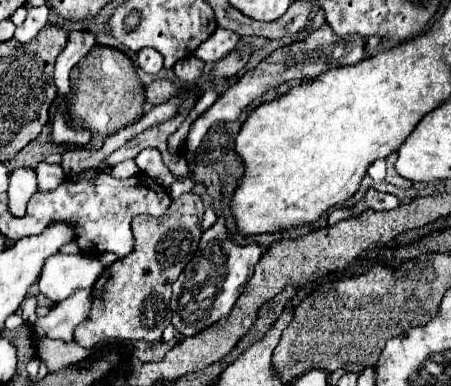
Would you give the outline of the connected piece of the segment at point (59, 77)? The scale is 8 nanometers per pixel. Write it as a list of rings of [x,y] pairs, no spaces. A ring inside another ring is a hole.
[[[72,30],[66,48],[62,50],[62,54],[56,60],[56,68],[54,68],[54,82],[58,88],[58,96],[68,104],[70,98],[70,70],[76,66],[76,62],[80,58],[84,58],[90,48],[96,44],[96,32],[90,30]]]

